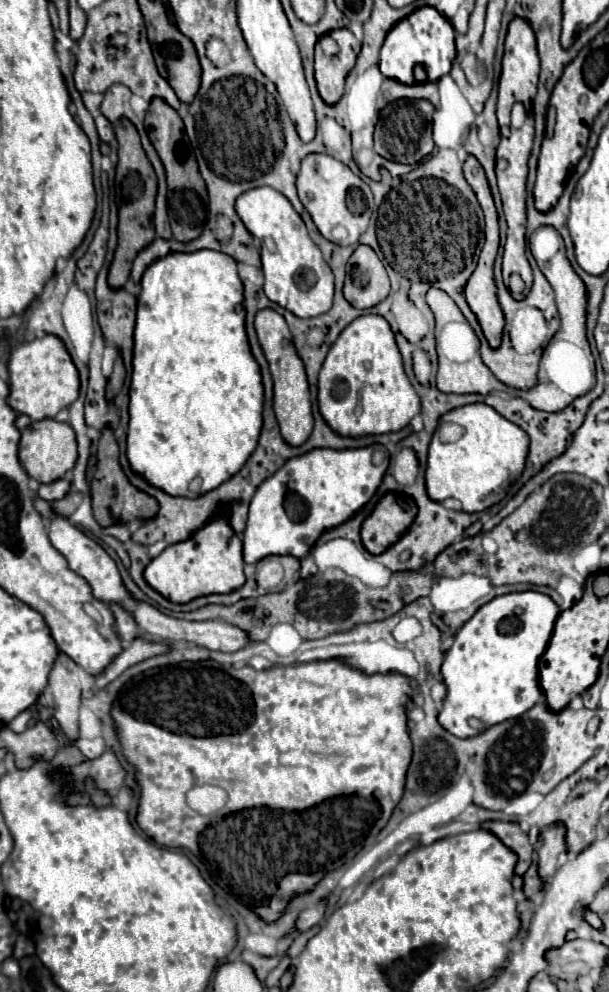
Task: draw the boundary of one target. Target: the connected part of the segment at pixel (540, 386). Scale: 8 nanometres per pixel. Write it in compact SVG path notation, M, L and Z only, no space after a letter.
M538 382L532 390L518 392L518 396L524 398L532 408L544 412L560 412L574 400L572 396L560 392L554 382Z

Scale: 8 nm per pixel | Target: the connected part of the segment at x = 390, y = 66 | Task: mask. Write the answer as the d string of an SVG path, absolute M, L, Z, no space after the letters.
M424 6L400 20L400 24L396 24L392 32L388 32L380 54L380 72L386 78L394 78L402 84L414 84L414 68L422 66L428 76L428 82L436 82L450 72L454 56L454 30L450 22L438 10Z

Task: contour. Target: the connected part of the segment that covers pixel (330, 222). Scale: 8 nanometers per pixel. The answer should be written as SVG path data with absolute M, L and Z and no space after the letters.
M308 154L302 160L302 170L296 178L300 202L310 212L320 234L338 246L354 246L366 232L372 216L374 200L370 188L340 160L328 154Z

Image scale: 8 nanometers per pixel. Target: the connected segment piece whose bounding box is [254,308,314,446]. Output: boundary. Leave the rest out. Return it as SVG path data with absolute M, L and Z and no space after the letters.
M260 310L254 320L254 328L258 334L258 342L262 346L262 352L268 360L270 374L274 380L274 412L278 418L278 426L282 432L282 438L290 446L300 446L308 440L314 418L312 418L312 406L310 406L310 392L308 392L308 382L306 382L306 372L302 366L302 360L296 356L294 344L292 344L292 334L286 326L286 320L276 312L276 310Z

